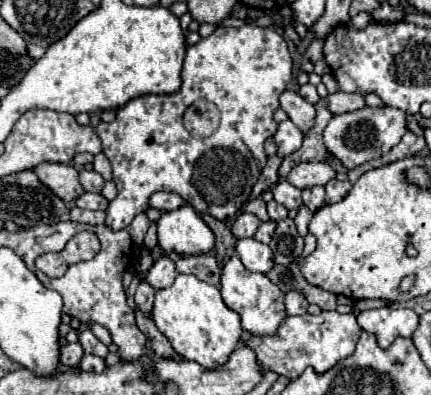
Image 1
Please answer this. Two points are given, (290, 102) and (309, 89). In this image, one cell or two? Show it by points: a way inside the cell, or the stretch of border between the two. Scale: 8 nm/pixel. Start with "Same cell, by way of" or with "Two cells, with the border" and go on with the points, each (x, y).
Two cells, with the border (296, 88), (301, 98), (304, 98), (307, 102), (309, 102), (309, 104), (315, 105)

